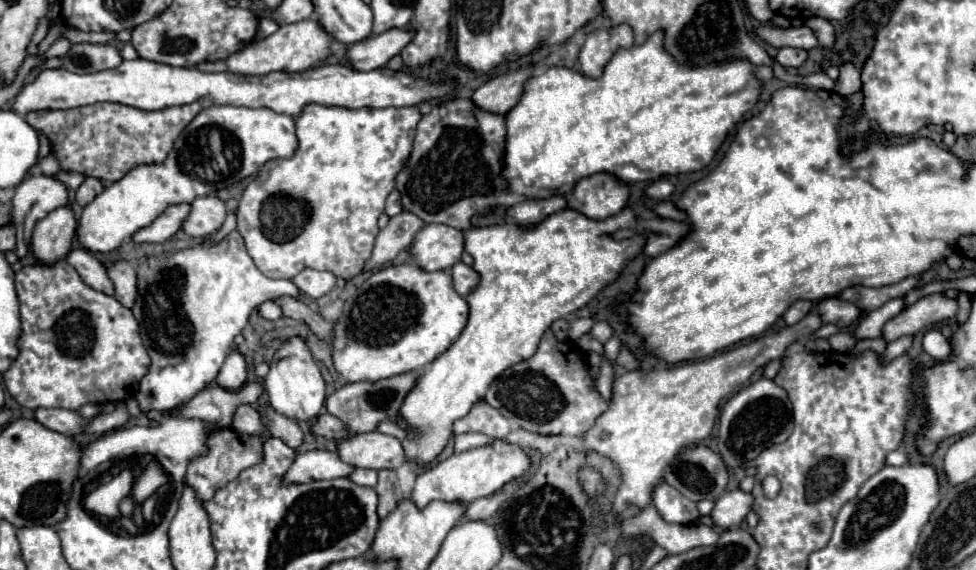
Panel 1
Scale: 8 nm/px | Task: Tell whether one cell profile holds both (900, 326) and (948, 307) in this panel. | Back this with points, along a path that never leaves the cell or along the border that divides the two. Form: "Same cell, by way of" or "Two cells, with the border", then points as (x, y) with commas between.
Same cell, by way of (924, 316)

